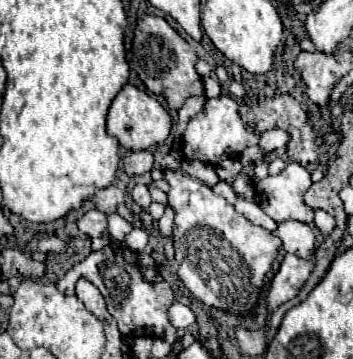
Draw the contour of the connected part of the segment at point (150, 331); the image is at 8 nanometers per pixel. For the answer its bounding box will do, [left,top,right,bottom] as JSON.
[57,247,177,343]

